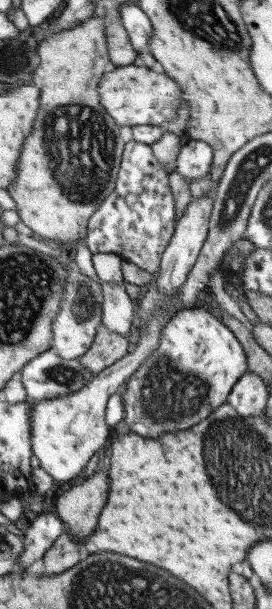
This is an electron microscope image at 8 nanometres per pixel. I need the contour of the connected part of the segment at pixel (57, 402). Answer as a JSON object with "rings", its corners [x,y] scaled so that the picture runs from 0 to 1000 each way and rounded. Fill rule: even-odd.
{"rings":[[[669,499],[632,502],[618,509],[581,509],[581,514],[548,514],[522,548],[496,565],[496,573],[474,581],[460,581],[438,593],[393,601],[379,609],[338,616],[335,624],[313,627],[313,634],[283,637],[276,644],[188,654],[188,657],[121,657],[114,663],[114,680],[107,691],[114,700],[114,742],[143,768],[154,768],[202,791],[246,791],[301,778],[305,768],[320,765],[327,752],[364,739],[393,718],[408,716],[408,703],[386,695],[386,663],[393,654],[408,650],[430,637],[445,634],[511,606],[511,601],[566,578],[585,568],[599,539],[629,527]]]}

